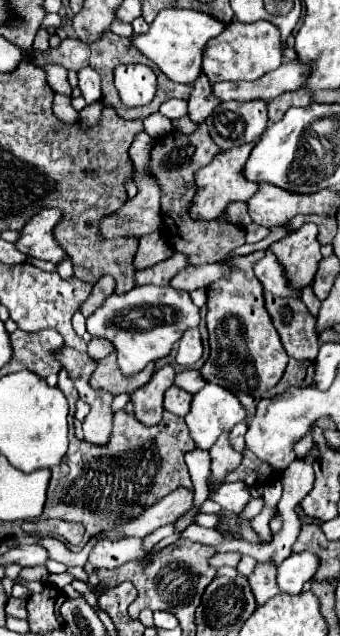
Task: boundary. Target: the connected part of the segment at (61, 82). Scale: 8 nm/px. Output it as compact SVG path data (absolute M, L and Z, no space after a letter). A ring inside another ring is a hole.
M55 66L51 68L45 68L45 72L47 72L47 78L49 78L49 86L53 88L53 92L57 92L57 94L62 94L66 96L72 95L72 87L70 86L67 78L67 70L55 70Z

